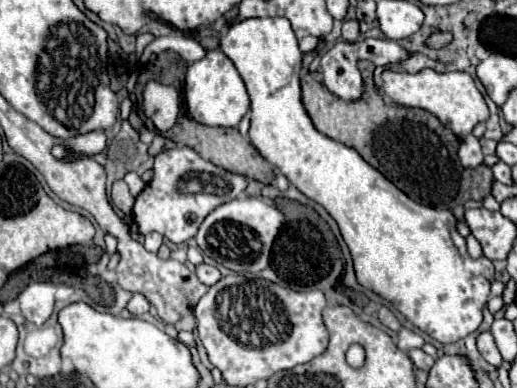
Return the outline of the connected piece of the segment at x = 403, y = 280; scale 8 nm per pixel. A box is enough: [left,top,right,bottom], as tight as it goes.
[221,17,493,343]

